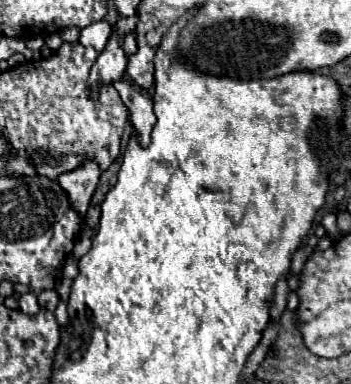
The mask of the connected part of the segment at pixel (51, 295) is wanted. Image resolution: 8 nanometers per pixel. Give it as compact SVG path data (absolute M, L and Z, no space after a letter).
M49 289L49 291L43 291L43 293L37 297L37 301L39 301L39 305L41 305L43 309L55 311L55 307L57 307L57 303L59 303L59 295L57 295L57 291Z

